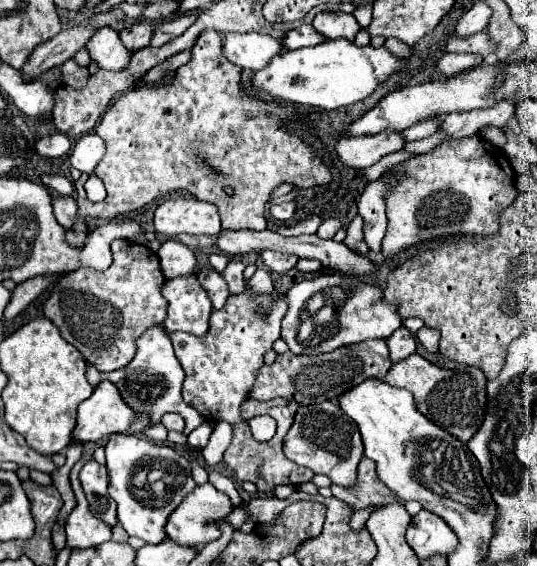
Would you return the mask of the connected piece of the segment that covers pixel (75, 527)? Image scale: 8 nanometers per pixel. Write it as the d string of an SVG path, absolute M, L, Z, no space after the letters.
M86 452L81 457L69 476L71 487L76 494L76 500L78 500L76 508L70 512L68 522L66 522L66 534L68 534L70 548L92 548L102 542L108 542L112 536L112 530L108 528L108 524L102 524L102 520L98 520L90 514L82 486L78 480L79 471L88 460L92 460L92 452Z

